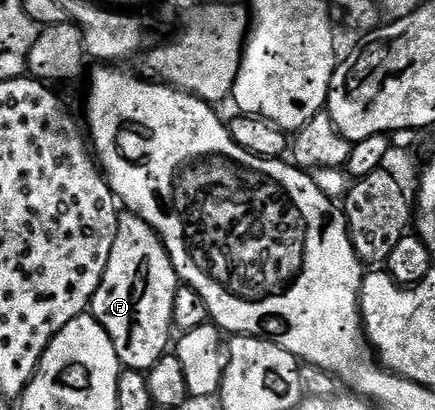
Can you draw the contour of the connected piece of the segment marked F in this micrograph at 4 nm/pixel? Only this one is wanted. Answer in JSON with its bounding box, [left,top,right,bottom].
[89,212,180,369]

